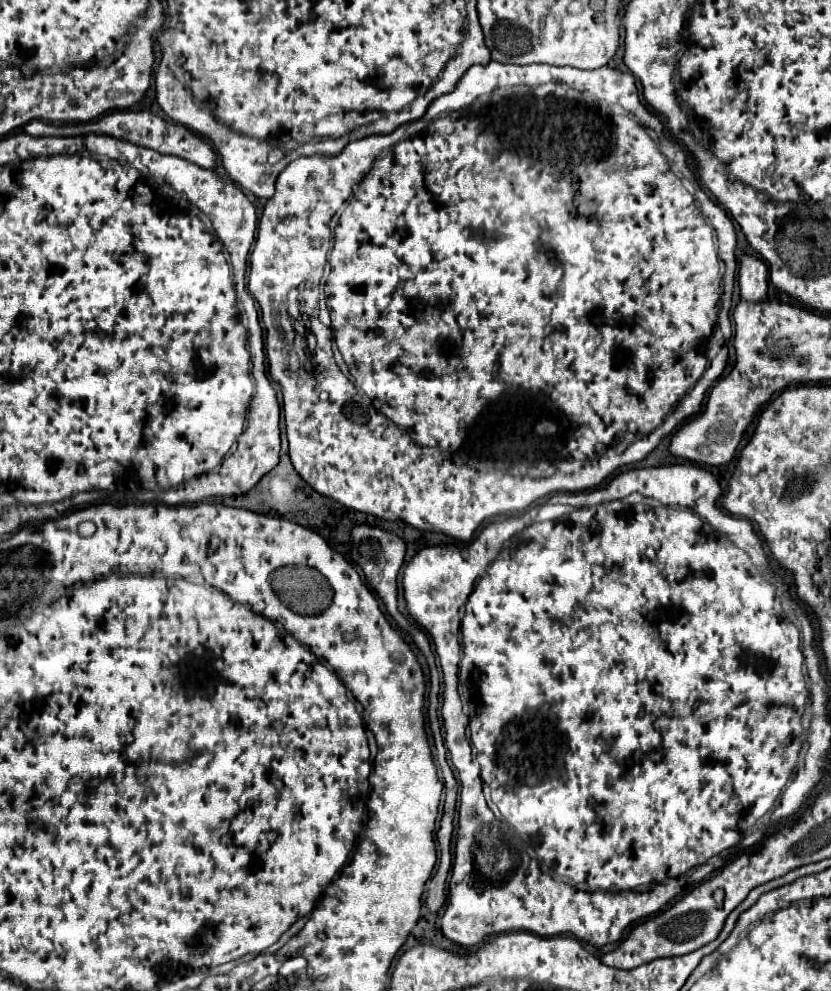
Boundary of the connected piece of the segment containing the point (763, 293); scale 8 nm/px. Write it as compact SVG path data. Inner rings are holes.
M741 256L739 264L739 286L743 300L765 300L767 298L767 266L755 256Z

